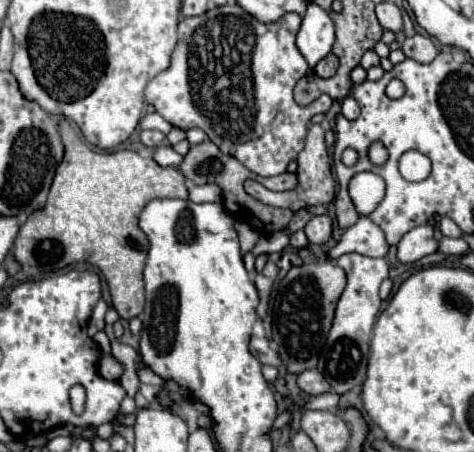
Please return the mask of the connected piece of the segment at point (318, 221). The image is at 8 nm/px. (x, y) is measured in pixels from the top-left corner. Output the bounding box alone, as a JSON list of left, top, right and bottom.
[305,214,331,246]

